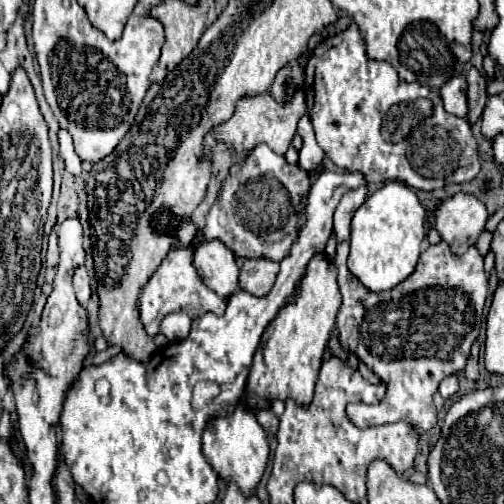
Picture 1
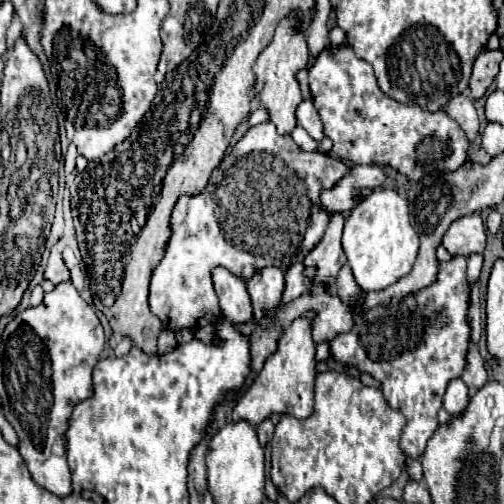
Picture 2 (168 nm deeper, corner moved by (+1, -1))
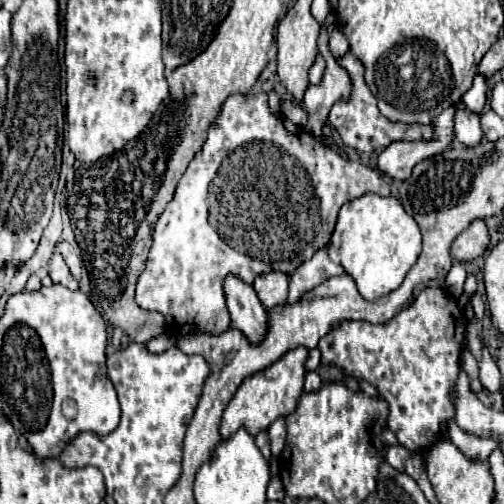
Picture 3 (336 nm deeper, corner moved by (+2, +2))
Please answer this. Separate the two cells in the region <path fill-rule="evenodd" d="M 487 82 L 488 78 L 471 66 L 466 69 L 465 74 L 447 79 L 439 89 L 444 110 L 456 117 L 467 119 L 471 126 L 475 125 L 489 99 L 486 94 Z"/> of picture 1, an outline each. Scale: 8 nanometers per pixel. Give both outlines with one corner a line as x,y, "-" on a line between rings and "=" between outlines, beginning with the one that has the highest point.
468,67
465,73
467,79
467,104
468,113
465,119
473,126
480,119
483,109
488,102
487,82
488,78
483,77
476,68
=
465,74
454,75
443,87
439,89
439,95
444,104
444,110
456,117
466,118
469,111
467,104
467,79

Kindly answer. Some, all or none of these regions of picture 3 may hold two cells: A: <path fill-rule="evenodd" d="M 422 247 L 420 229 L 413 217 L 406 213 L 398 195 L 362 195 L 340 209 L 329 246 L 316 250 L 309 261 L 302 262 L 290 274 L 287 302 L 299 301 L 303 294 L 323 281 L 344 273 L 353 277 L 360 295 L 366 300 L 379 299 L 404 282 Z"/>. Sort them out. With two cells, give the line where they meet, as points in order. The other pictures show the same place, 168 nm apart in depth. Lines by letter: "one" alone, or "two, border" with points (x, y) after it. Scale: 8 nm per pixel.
A: two, border (327, 247), (329, 257), (336, 261), (345, 272)

